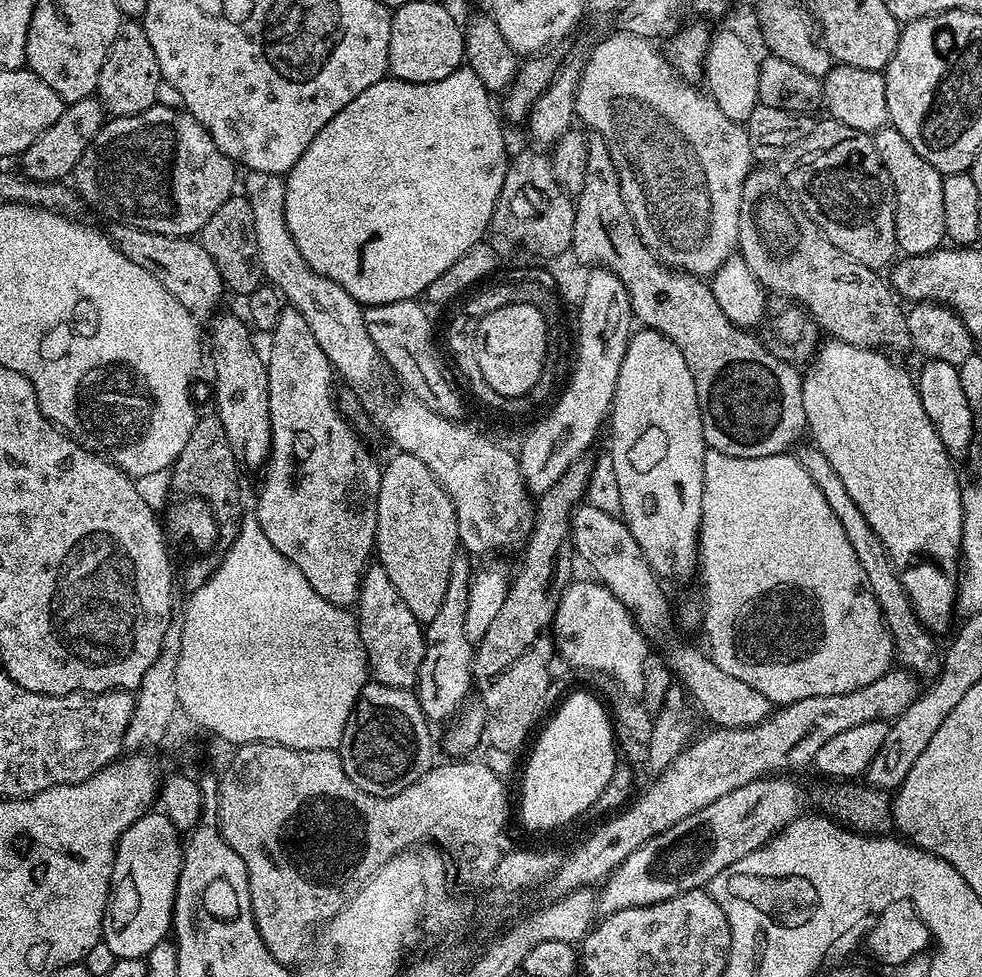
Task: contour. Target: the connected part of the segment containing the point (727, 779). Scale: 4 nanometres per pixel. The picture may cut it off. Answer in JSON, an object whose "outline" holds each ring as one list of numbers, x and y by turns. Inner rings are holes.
{"outline":[[896,666,891,670,886,671,882,674,882,678,878,678,874,682,870,682,866,686,862,686,858,690,850,690,846,694,818,694,817,696,811,696,810,698,802,698,798,702,793,704,785,704,783,706,777,707,775,710,771,711,764,720,758,722,757,724,750,725,746,728,721,728,713,727,711,730,713,732,708,732,704,737,699,740,699,738,693,739,689,743,688,747,683,748,683,750,678,754,678,758,674,758,674,762,670,762,670,766,663,769,659,773,658,777,640,796,637,795,635,799,631,801,623,810,607,817,588,837,584,840,584,845,581,848,576,848,568,857,561,859,559,861,558,867,550,881,550,887,556,891,556,894,563,894,566,892,573,892,579,888,587,888,589,886,597,885,599,882,606,880,611,876,614,869,616,869,622,862,626,862,626,858,630,858,630,854,634,854,634,850,638,850,638,846,642,846,645,842,649,841,650,838,656,837,657,834,661,833,662,830,669,829,670,826,674,826,674,823,680,822,682,818,689,817,690,814,697,810,702,810,705,806,710,806,712,802,716,802,718,798,722,798,723,795,730,793,732,790,738,789,740,786,744,786,747,782,751,780,759,780,765,777,767,774,777,773,779,770,788,770,784,768,800,768,803,764,811,765,815,761,818,750,822,750,822,746,826,746,826,742,830,742,830,738,834,738,834,734,842,734,842,730,850,730,853,726,860,726,862,722,874,722,875,720,883,720,885,722,891,722,900,716,906,710,906,706,910,706,913,701,916,700,918,692,916,688,918,684,917,679,912,675,911,672]]}

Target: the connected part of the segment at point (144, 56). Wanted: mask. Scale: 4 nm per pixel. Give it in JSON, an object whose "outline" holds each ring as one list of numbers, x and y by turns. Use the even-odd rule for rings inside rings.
{"outline":[[125,19,118,30,118,38,110,46,106,54,106,62,102,62,102,74,98,74,95,95,104,105,105,113,112,116,133,116,142,114,142,110,157,103,156,96,162,89,162,77,158,58,154,58,154,50,146,38,143,23]]}

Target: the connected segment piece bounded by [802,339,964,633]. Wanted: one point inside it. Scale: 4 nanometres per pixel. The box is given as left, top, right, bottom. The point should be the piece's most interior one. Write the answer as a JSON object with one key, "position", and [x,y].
{"position":[864,411]}

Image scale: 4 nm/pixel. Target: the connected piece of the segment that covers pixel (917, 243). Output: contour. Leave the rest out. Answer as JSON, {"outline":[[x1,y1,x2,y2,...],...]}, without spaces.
{"outline":[[885,126,872,136,882,166,890,174,890,182,896,195,896,247,904,256,925,256,935,252,945,243,946,217,942,207,942,182,944,176,902,134,897,128]]}

